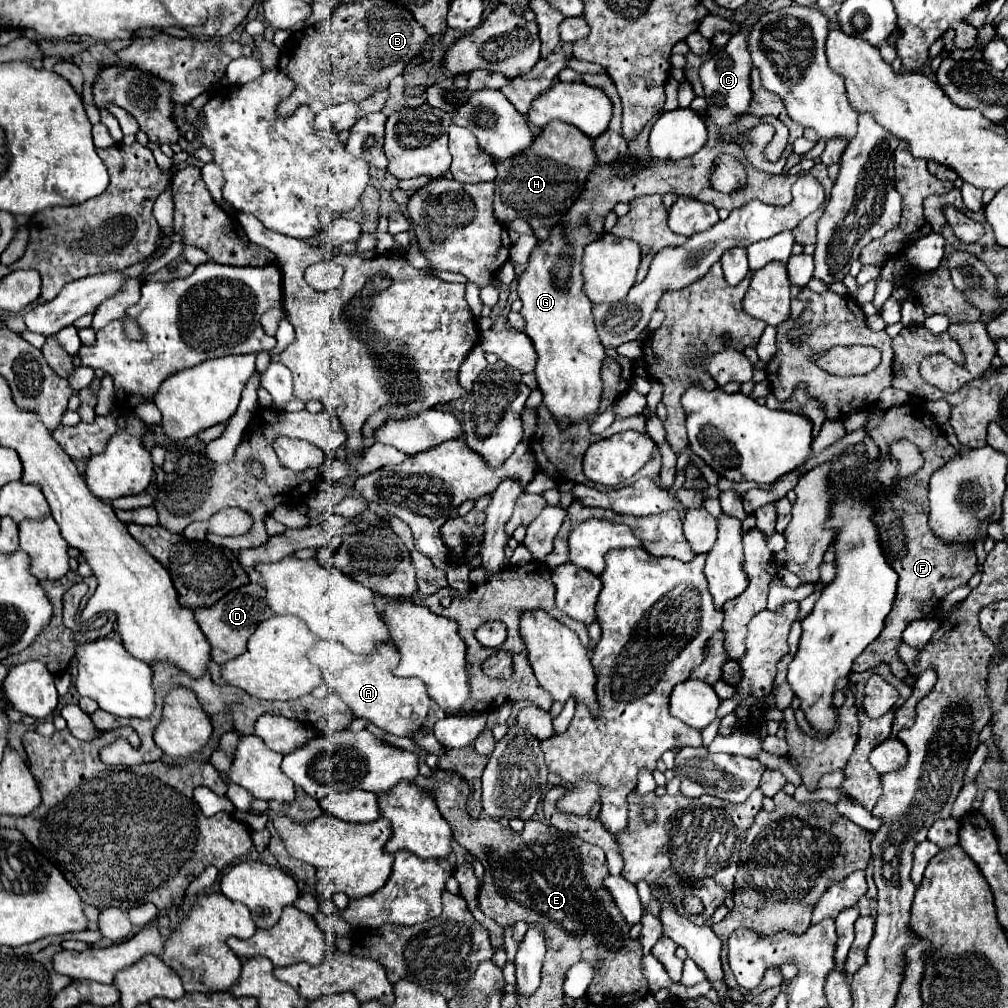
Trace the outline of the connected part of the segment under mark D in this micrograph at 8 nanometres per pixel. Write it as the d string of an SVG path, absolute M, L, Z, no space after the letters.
M246 584L246 586L226 594L218 602L218 606L194 610L194 618L198 620L200 630L204 632L206 640L212 646L212 660L218 664L226 664L232 658L244 654L246 642L254 634L258 624L272 618L272 616L274 616L274 612L270 612L270 606L266 602L266 588L260 584Z

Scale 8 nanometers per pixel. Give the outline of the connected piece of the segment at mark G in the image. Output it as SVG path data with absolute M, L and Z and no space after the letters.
M556 224L550 230L550 238L532 250L528 268L518 280L518 296L524 304L522 316L526 320L524 332L538 354L534 374L544 396L542 404L556 420L568 418L570 424L594 416L602 400L600 368L606 358L606 350L594 328L592 302L586 294L582 294L580 274L584 246L596 238L600 236L592 234L586 224L576 228L560 228L560 224Z

